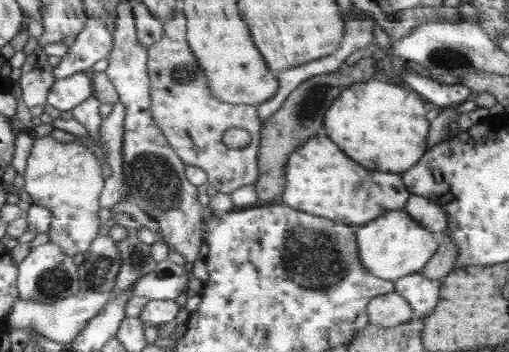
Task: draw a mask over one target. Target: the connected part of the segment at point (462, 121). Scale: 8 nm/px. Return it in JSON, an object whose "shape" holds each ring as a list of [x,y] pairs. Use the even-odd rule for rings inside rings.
{"shape":[[[456,106],[443,108],[430,127],[429,148],[467,131],[488,116],[488,109],[477,106],[474,111],[459,113]]]}

